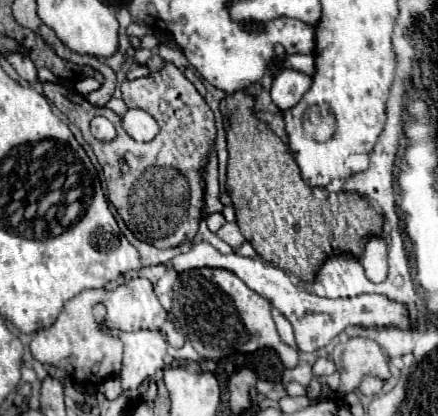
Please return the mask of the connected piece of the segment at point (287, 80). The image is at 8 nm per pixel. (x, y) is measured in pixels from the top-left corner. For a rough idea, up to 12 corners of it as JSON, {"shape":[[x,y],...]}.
{"shape":[[282,69],[274,77],[272,101],[292,107],[310,89],[312,77]]}

